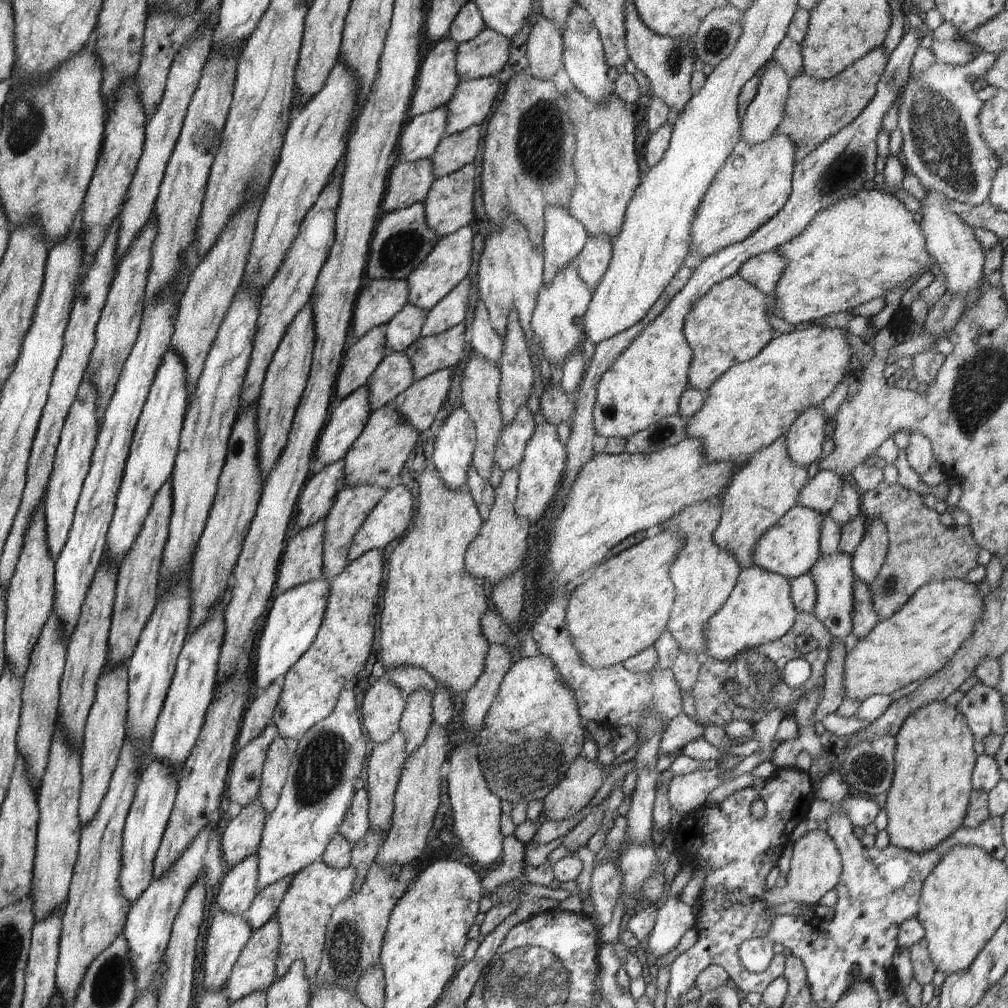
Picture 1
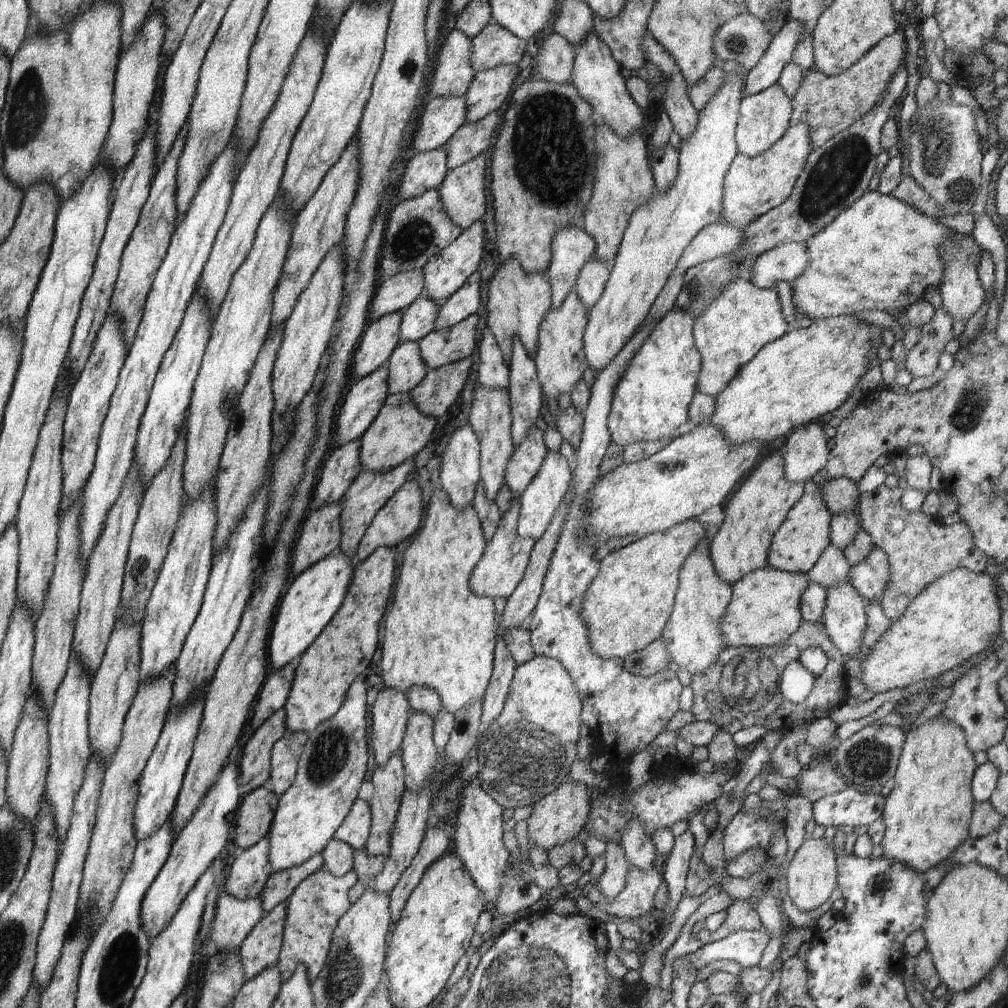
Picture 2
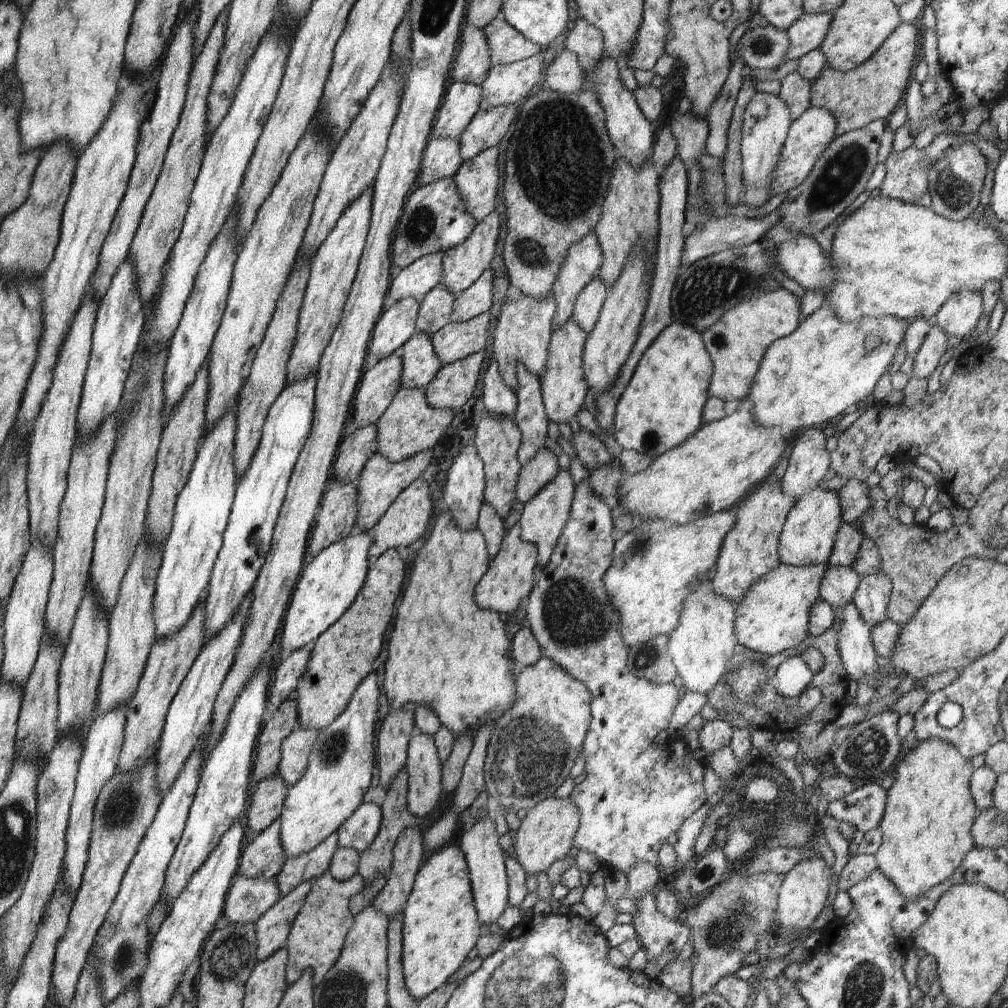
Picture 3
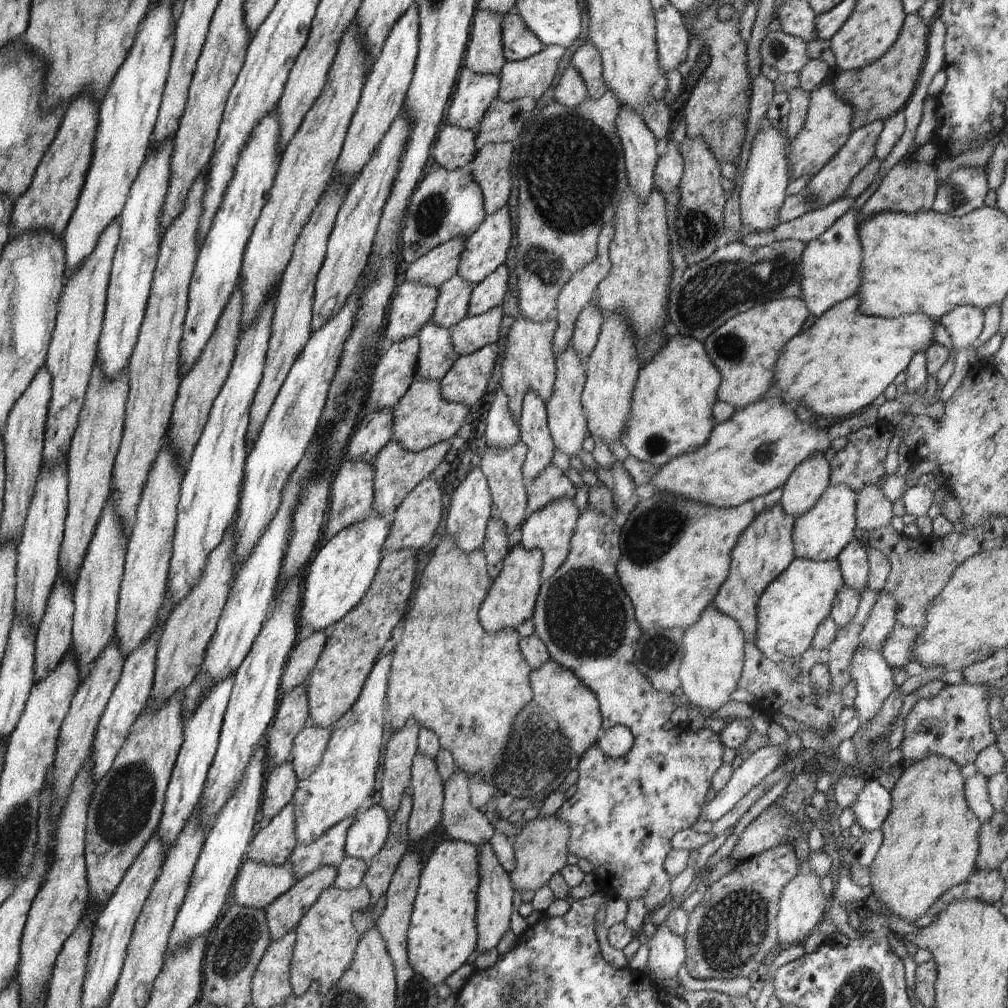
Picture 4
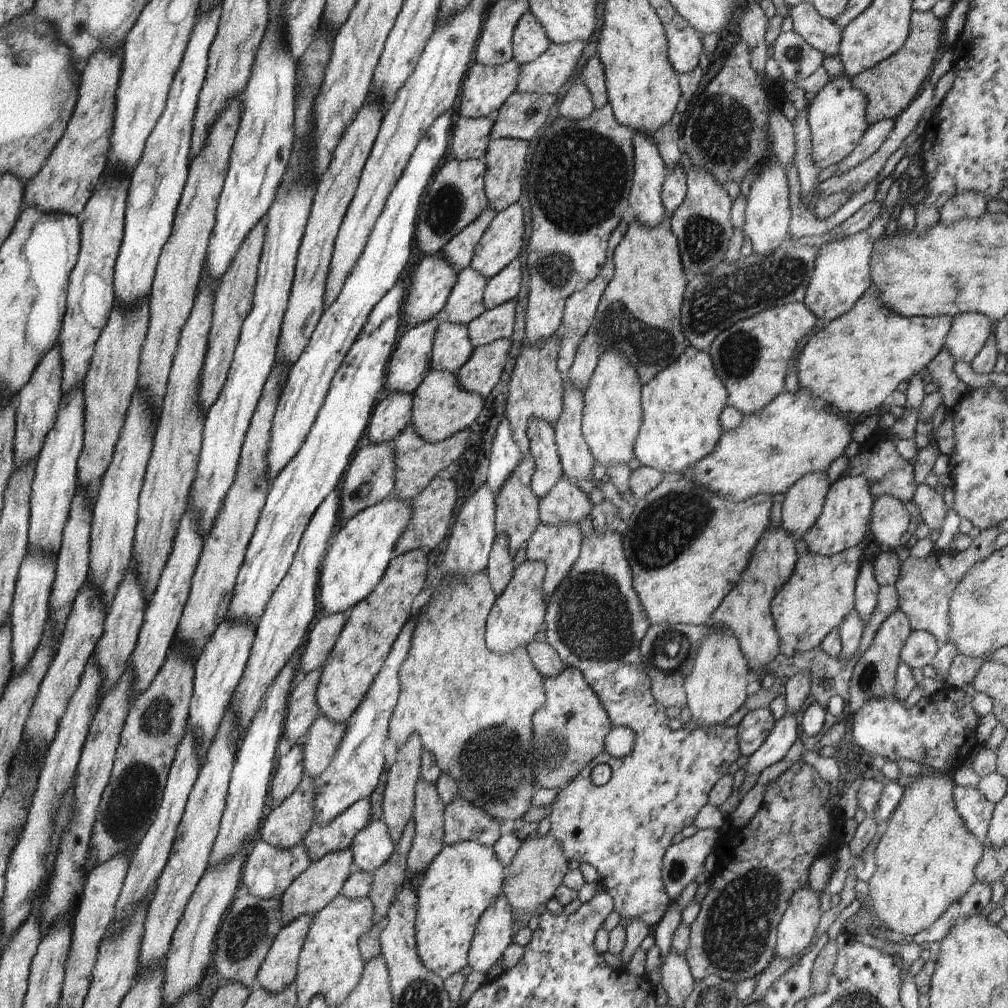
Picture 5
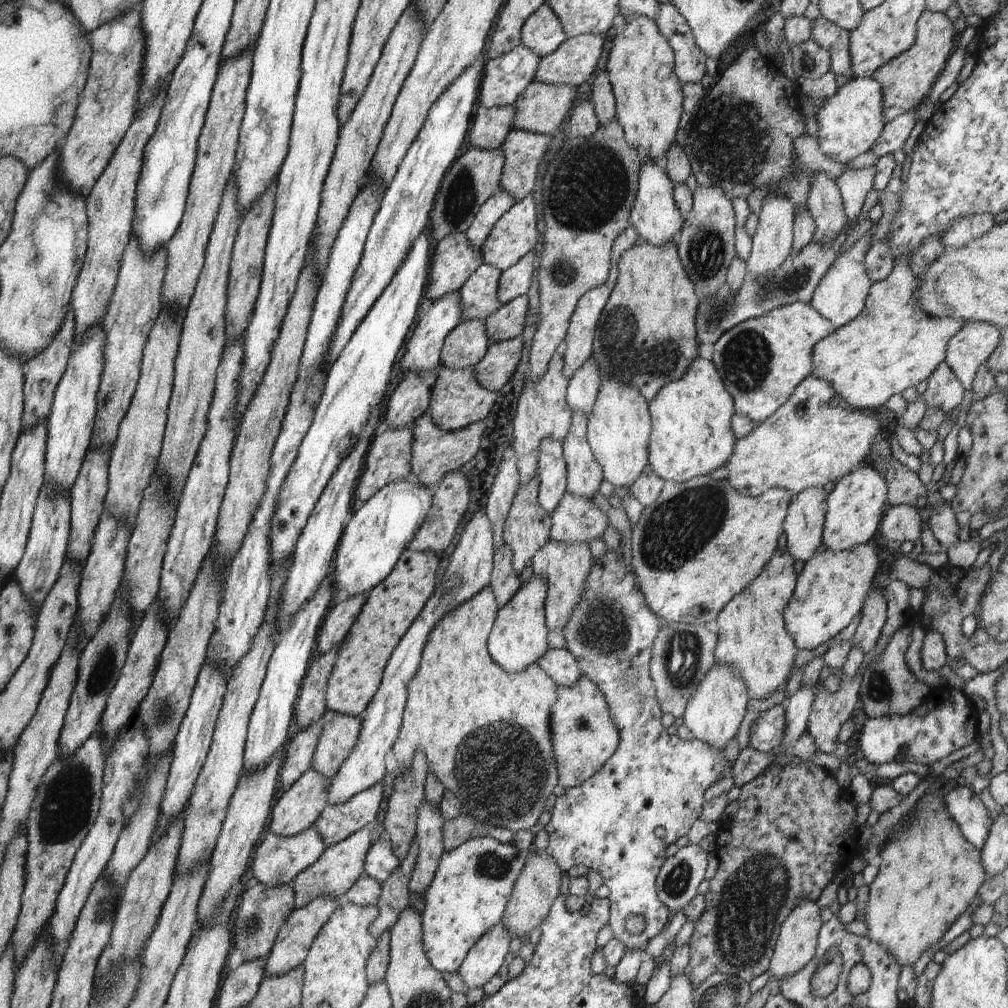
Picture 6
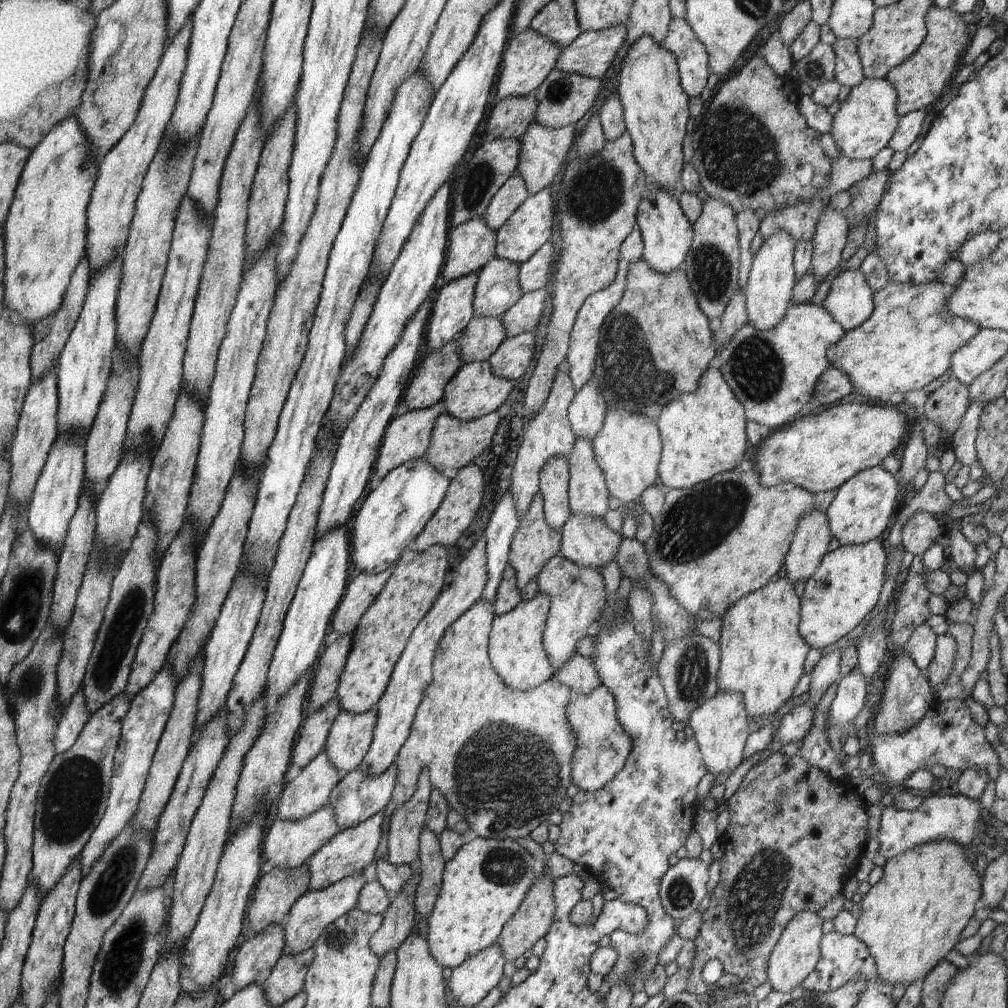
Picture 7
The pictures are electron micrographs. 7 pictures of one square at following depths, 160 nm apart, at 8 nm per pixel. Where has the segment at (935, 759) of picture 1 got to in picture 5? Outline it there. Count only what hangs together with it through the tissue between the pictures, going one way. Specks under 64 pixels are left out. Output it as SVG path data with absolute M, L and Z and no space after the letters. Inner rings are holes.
M936 770L914 778L906 786L900 804L896 806L888 824L885 825L885 834L874 853L876 872L867 883L872 908L878 920L884 922L888 930L903 934L907 940L932 926L950 908L950 904L958 902L960 896L964 896L972 888L972 884L977 882L975 870L981 862L984 844L966 828L960 814L956 812L952 798L954 786L952 773L949 772Z

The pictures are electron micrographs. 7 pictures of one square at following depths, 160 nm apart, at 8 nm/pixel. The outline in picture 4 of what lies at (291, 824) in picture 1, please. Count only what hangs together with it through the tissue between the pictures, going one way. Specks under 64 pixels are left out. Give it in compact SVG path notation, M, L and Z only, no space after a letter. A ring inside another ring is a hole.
M386 654L384 658L375 662L358 700L331 726L333 729L318 768L312 776L297 784L291 800L295 814L297 844L307 845L318 840L335 824L356 814L362 802L368 796L372 796L376 784L378 758L382 750L384 722L387 719L386 698L390 660L392 654Z

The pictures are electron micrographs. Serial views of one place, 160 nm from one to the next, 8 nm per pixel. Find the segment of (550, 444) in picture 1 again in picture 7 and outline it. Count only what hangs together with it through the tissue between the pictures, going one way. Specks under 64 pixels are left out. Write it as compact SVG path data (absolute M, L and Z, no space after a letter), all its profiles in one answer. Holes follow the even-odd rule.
M558 554L548 559L536 576L540 592L550 597L548 616L543 634L544 650L548 653L555 670L564 665L569 656L577 653L579 638L593 631L596 620L602 617L600 610L608 598L601 570L583 567Z

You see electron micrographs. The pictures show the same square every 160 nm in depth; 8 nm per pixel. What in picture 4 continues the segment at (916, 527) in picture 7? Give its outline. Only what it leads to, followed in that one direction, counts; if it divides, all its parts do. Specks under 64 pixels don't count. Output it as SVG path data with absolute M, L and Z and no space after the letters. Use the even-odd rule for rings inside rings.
M864 485L857 492L857 527L874 530L890 524L893 503L876 485Z

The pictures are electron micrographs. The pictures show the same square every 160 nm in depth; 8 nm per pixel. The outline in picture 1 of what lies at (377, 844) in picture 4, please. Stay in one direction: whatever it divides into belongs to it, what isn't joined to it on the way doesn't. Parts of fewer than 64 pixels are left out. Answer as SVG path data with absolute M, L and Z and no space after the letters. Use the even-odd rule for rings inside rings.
M358 789L339 828L339 833L350 844L359 841L367 832L369 823L369 798L366 789Z

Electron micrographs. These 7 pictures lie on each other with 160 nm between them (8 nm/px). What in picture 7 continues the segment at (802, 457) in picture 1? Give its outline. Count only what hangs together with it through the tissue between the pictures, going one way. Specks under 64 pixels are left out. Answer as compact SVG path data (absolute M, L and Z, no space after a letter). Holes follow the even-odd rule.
M818 509L805 512L793 532L793 541L785 556L786 577L795 585L802 578L809 578L828 553L833 536L827 516Z

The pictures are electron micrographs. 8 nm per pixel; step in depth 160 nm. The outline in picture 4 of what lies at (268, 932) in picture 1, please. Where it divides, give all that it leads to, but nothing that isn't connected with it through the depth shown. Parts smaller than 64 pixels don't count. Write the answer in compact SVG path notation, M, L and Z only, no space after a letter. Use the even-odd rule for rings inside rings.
M321 866L308 876L297 880L292 888L265 908L271 941L278 941L294 929L320 893L333 885L337 867Z

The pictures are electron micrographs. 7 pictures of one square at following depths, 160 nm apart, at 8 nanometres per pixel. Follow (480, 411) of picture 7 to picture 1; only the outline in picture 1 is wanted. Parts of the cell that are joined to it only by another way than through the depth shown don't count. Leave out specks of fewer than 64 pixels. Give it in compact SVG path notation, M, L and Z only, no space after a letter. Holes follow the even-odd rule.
M384 405L374 411L362 434L357 438L343 460L344 482L346 487L374 485L379 489L388 489L393 485L393 478L404 468L408 455L416 444L420 433L412 428L396 409Z

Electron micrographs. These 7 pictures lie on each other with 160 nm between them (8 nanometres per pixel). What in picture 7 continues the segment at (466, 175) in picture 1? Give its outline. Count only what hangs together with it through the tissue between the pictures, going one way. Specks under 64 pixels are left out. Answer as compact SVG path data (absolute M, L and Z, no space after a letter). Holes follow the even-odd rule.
M532 122L519 138L521 145L517 160L517 170L514 174L517 174L524 181L530 195L545 189L547 184L552 182L554 176L560 172L560 168L562 168L566 154L572 144L575 130L574 125L551 129Z

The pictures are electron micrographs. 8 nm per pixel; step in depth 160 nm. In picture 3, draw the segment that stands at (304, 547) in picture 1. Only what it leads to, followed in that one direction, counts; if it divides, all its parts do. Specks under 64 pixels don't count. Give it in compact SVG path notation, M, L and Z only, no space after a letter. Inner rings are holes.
M330 479L307 542L308 554L316 556L356 530L357 487Z

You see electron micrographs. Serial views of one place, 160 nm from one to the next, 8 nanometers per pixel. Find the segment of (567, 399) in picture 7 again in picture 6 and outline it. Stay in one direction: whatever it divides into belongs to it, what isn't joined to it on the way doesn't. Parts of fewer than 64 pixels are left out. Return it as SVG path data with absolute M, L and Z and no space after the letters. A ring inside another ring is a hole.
M558 346L558 350L552 355L547 366L547 371L538 379L527 380L517 400L517 409L514 415L513 424L513 444L512 448L517 454L517 467L521 476L522 484L526 484L537 472L537 454L542 439L552 437L558 439L562 444L568 434L572 410L567 403L568 379L562 372L563 347Z

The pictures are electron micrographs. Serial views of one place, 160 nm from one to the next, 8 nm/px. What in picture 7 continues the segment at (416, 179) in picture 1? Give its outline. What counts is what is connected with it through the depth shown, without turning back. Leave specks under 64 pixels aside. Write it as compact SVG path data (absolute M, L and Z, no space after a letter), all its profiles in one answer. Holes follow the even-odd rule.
M533 94L527 97L508 97L501 101L497 100L490 112L486 132L495 139L519 139L528 126L534 122L536 109L537 98Z

